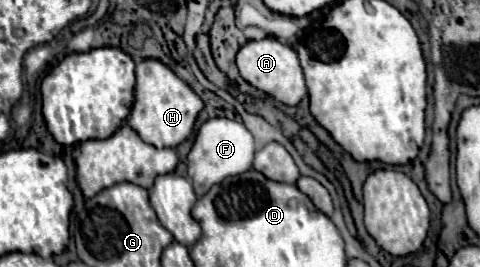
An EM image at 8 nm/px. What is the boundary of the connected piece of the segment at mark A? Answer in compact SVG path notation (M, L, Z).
M264 38L264 40L250 40L240 48L236 54L236 66L240 68L240 76L250 82L254 88L270 94L282 104L296 106L306 96L306 82L304 72L300 68L298 56L292 46L280 44L276 38Z

